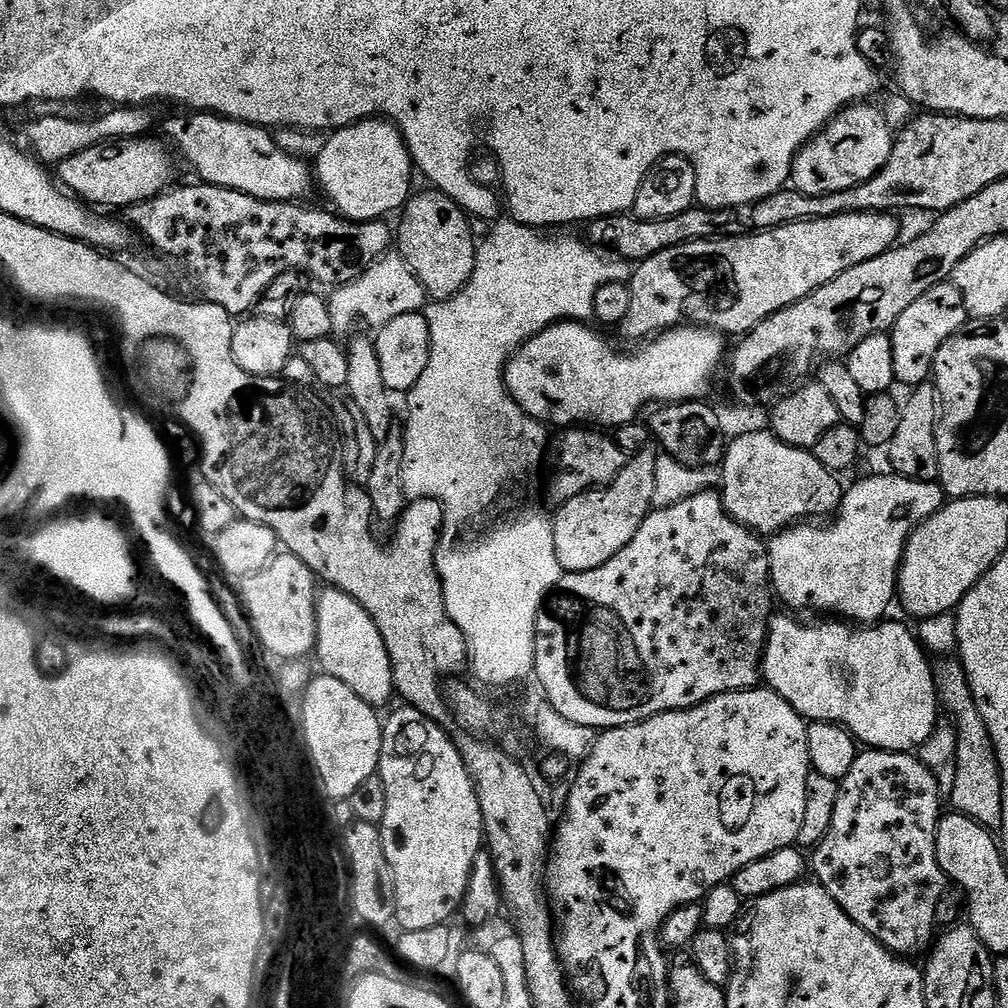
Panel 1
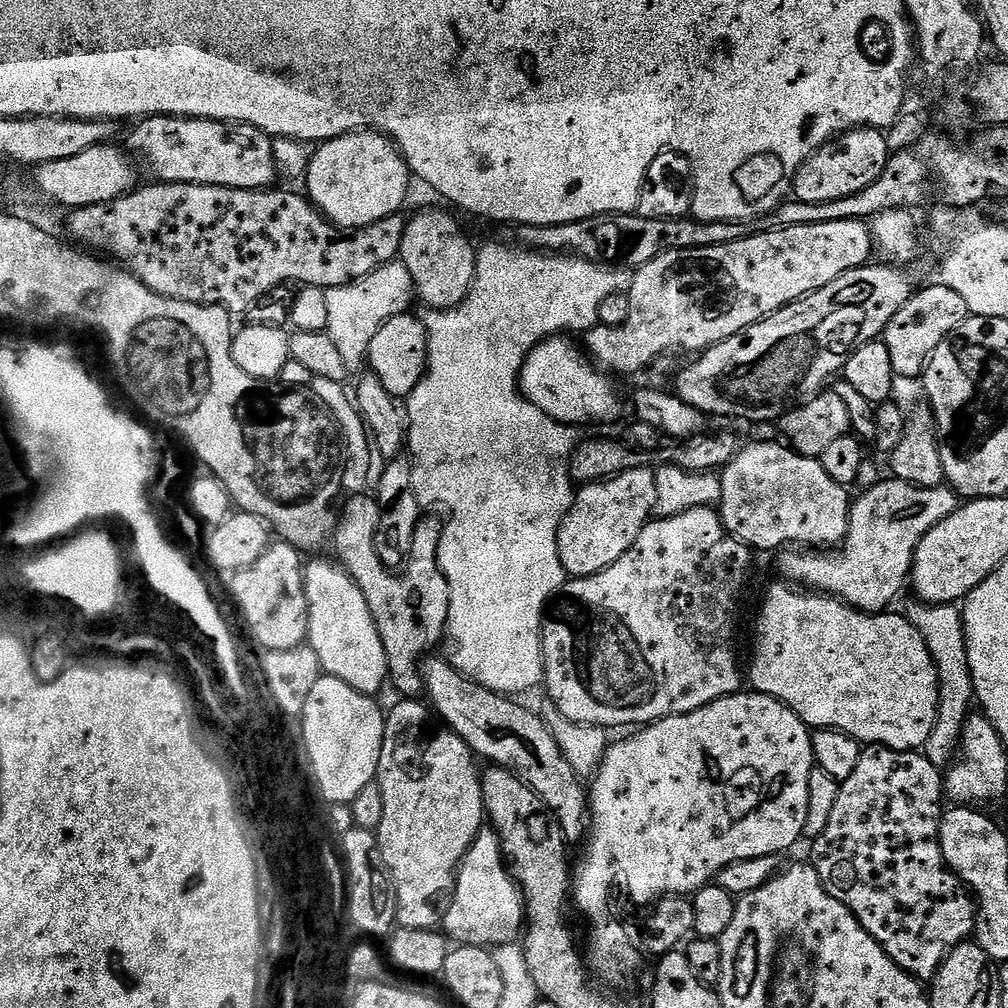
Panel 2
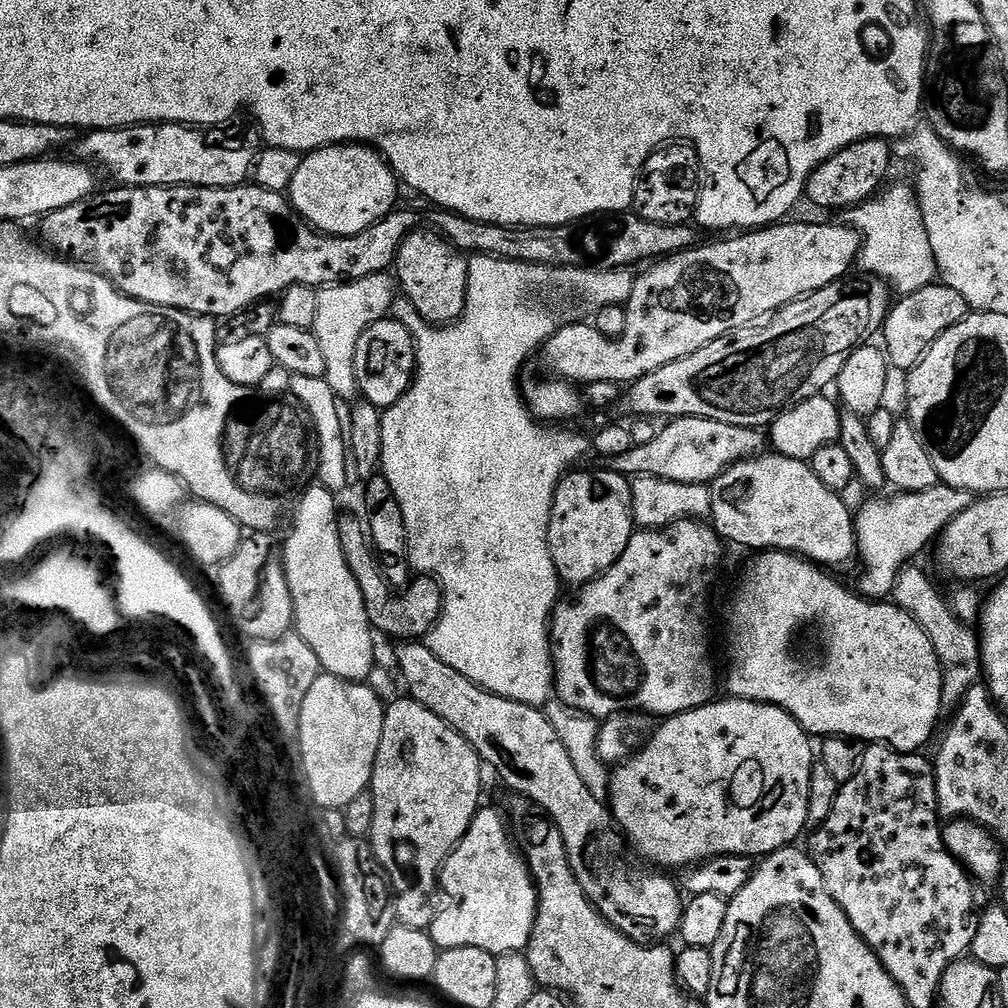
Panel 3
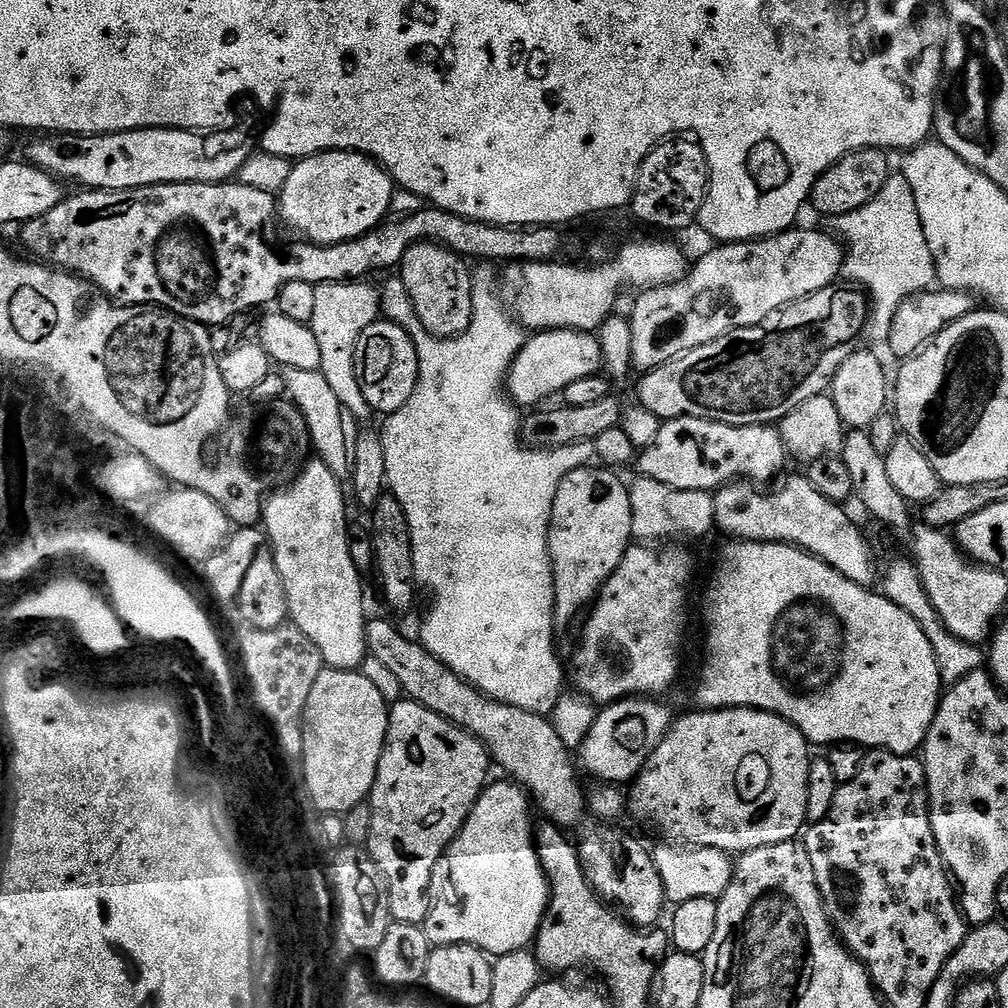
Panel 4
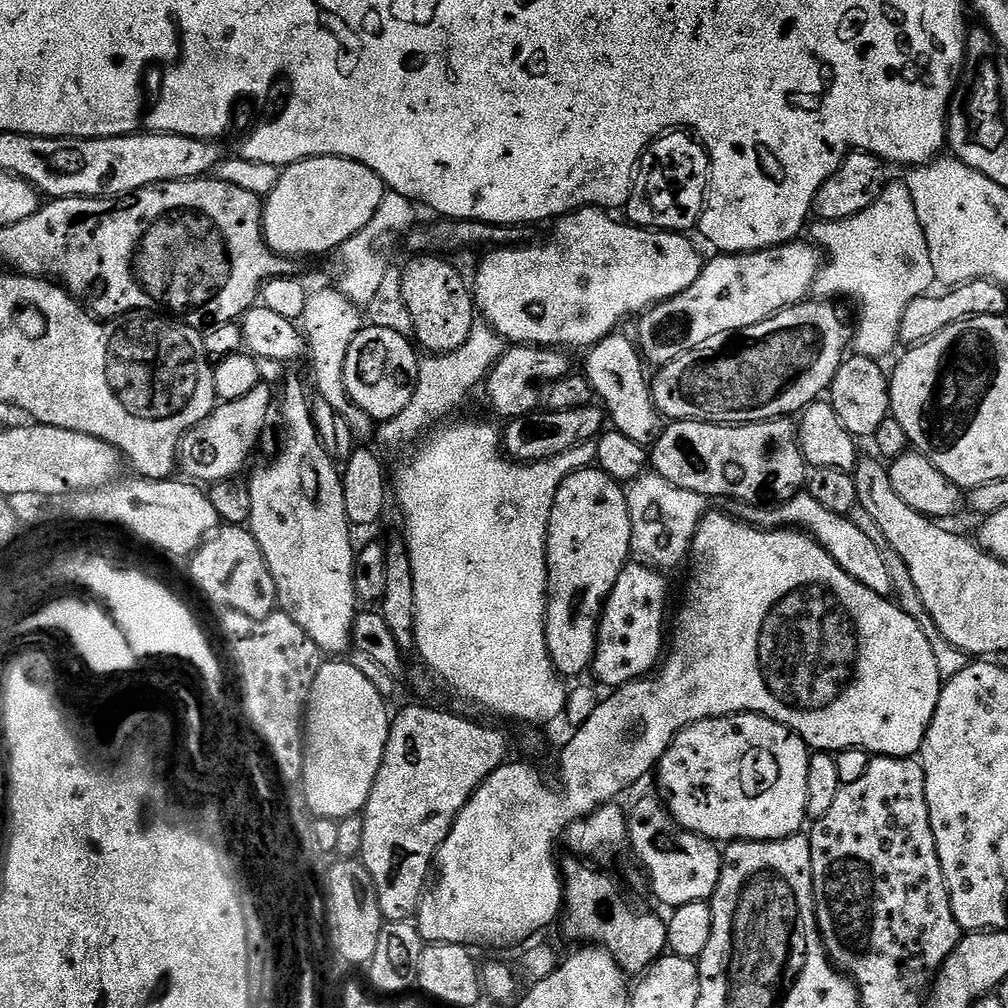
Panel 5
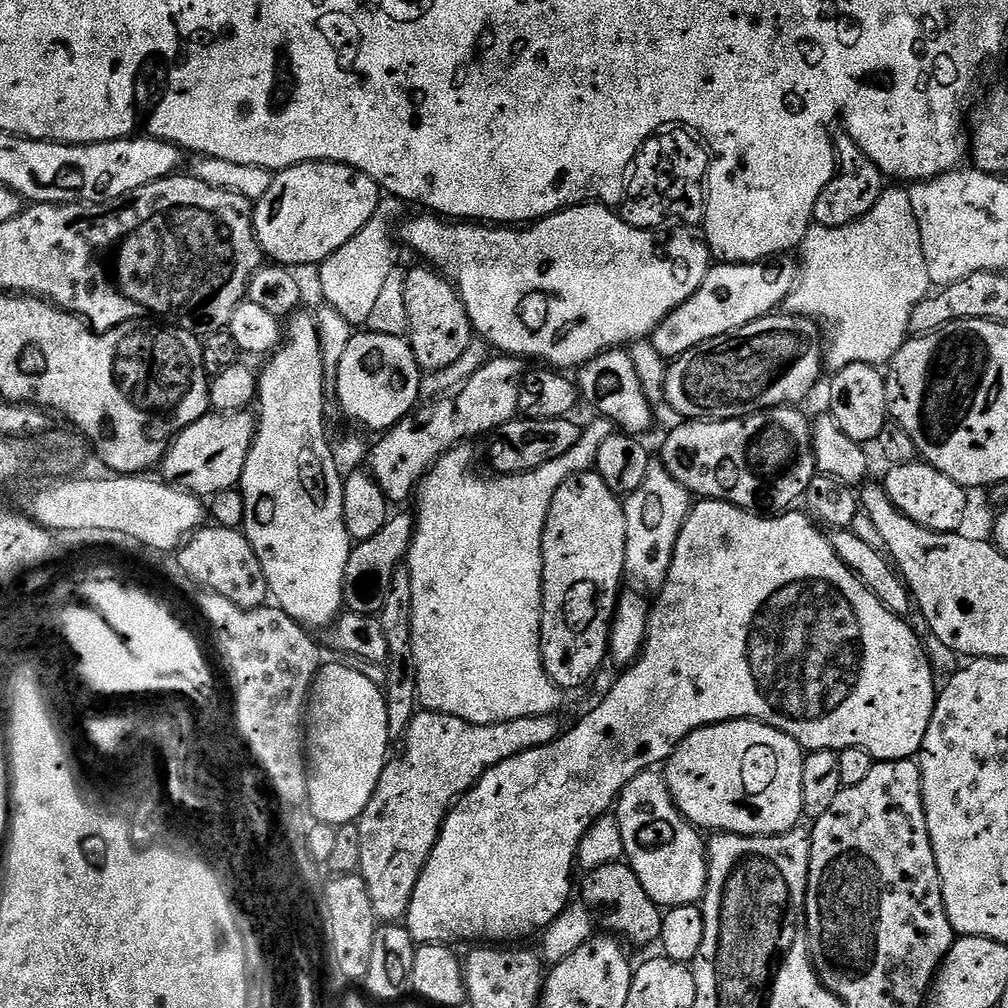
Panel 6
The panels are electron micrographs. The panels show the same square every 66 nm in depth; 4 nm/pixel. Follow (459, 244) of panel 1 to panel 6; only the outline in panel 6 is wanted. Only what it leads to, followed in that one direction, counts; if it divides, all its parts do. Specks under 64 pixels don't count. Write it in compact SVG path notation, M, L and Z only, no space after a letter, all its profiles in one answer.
M431 266L424 268L409 267L405 284L406 311L409 314L409 332L406 339L412 345L414 358L419 362L425 373L440 372L446 366L452 366L466 354L466 350L474 342L474 329L470 318L466 314L466 306L462 302L456 285Z

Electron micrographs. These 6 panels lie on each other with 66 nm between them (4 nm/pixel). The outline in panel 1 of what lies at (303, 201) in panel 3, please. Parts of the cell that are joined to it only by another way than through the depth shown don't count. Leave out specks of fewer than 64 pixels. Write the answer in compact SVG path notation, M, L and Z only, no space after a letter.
M387 118L359 120L348 128L336 129L325 139L322 150L314 157L315 183L333 204L331 207L345 220L367 222L391 217L391 212L399 213L413 195L412 176L414 177L414 165L404 136Z

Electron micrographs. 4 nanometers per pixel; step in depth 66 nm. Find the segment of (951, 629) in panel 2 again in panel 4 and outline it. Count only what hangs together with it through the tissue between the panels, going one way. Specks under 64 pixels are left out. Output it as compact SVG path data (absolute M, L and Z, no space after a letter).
M907 557L898 558L891 562L888 572L883 573L882 584L884 580L883 595L888 600L894 602L900 609L906 610L908 614L920 626L926 638L930 640L931 646L934 647L935 660L938 662L941 683L951 686L959 682L962 678L971 673L979 671L985 663L986 656L981 651L979 645L966 643L964 640L950 634L949 628L942 622L941 616L934 610L933 603L930 602L929 595L926 594L925 588L921 584L921 576L918 574L916 565Z

